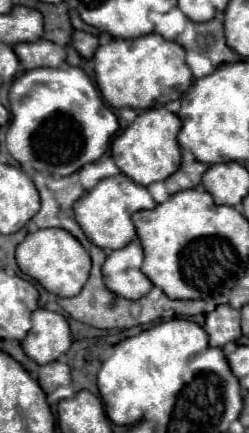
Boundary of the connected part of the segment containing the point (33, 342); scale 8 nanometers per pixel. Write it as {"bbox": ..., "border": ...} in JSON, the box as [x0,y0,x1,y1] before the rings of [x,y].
{"bbox":[21,309,71,363],"border":[[[37,309],[31,321],[33,327],[21,341],[21,347],[35,363],[51,363],[71,347],[71,331],[63,315],[47,309]]]}

